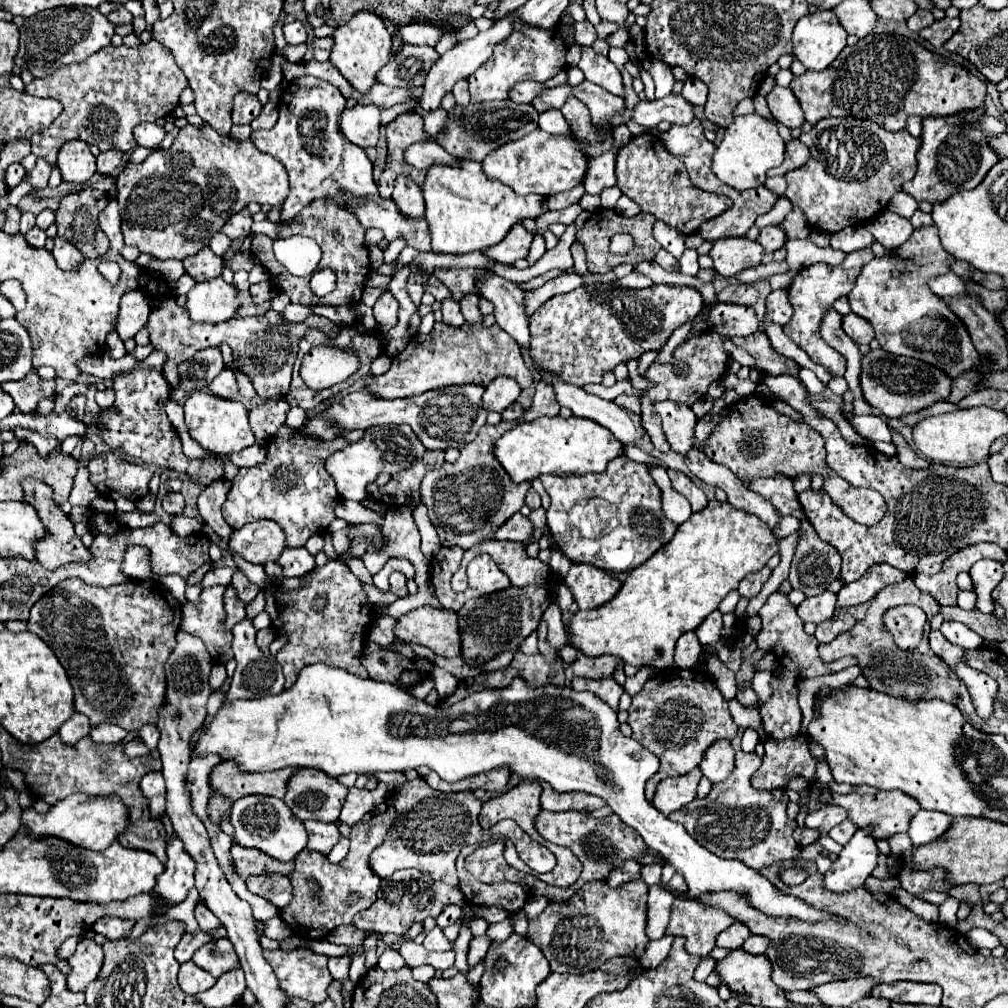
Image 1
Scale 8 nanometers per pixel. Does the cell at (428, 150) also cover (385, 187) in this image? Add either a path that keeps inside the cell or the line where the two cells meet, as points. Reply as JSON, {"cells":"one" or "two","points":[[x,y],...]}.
{"cells":"two","points":[[426,170],[408,166],[404,156],[407,149],[413,143],[428,141]]}

